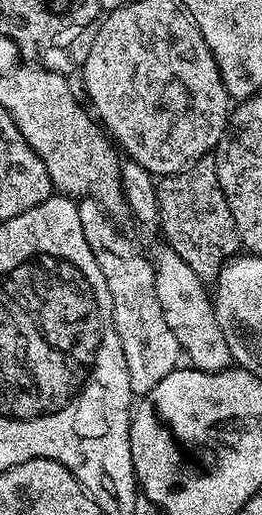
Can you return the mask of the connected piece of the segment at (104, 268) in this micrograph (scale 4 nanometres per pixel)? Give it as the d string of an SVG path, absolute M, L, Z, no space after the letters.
M85 197L77 203L79 221L83 225L83 237L95 253L99 273L107 281L107 293L111 293L111 313L115 333L119 333L119 345L123 345L122 359L127 363L129 389L134 396L144 397L163 381L172 371L178 370L177 358L183 352L175 333L167 326L159 299L155 297L155 273L153 261L148 254L144 255L115 224L105 208L100 207L91 198Z

